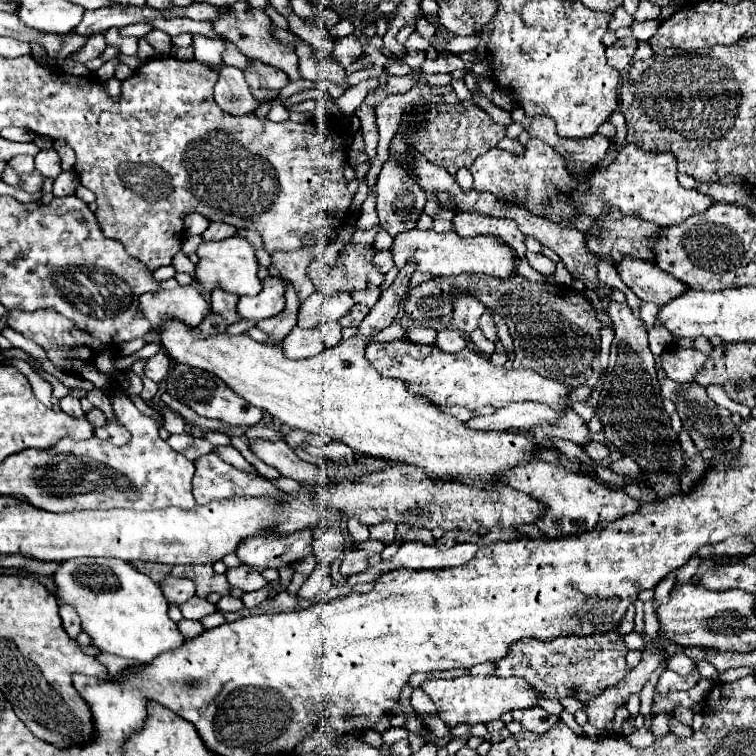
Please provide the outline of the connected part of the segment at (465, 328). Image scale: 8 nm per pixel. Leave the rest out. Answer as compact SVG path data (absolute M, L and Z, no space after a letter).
M460 293L454 307L454 327L462 333L472 333L478 327L478 301L466 293Z

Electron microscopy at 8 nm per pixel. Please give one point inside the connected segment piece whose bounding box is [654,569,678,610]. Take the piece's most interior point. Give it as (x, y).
(662, 591)

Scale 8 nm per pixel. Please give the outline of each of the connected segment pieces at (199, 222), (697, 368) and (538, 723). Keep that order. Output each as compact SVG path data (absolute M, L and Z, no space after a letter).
M190 213L190 215L184 217L184 229L190 235L200 235L208 227L208 223L210 221L204 215L200 215L200 213Z
M670 347L662 355L662 369L668 373L668 379L676 383L696 383L698 373L702 371L706 355L698 349Z
M532 707L532 709L516 709L512 713L512 717L516 721L520 721L524 725L524 729L532 729L534 733L544 733L548 731L556 721L558 717L544 711L542 707Z

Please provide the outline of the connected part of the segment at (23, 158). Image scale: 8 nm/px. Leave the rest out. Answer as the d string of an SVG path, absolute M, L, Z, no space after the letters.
M16 155L14 159L8 161L18 173L26 173L26 171L34 171L34 157L28 155Z

